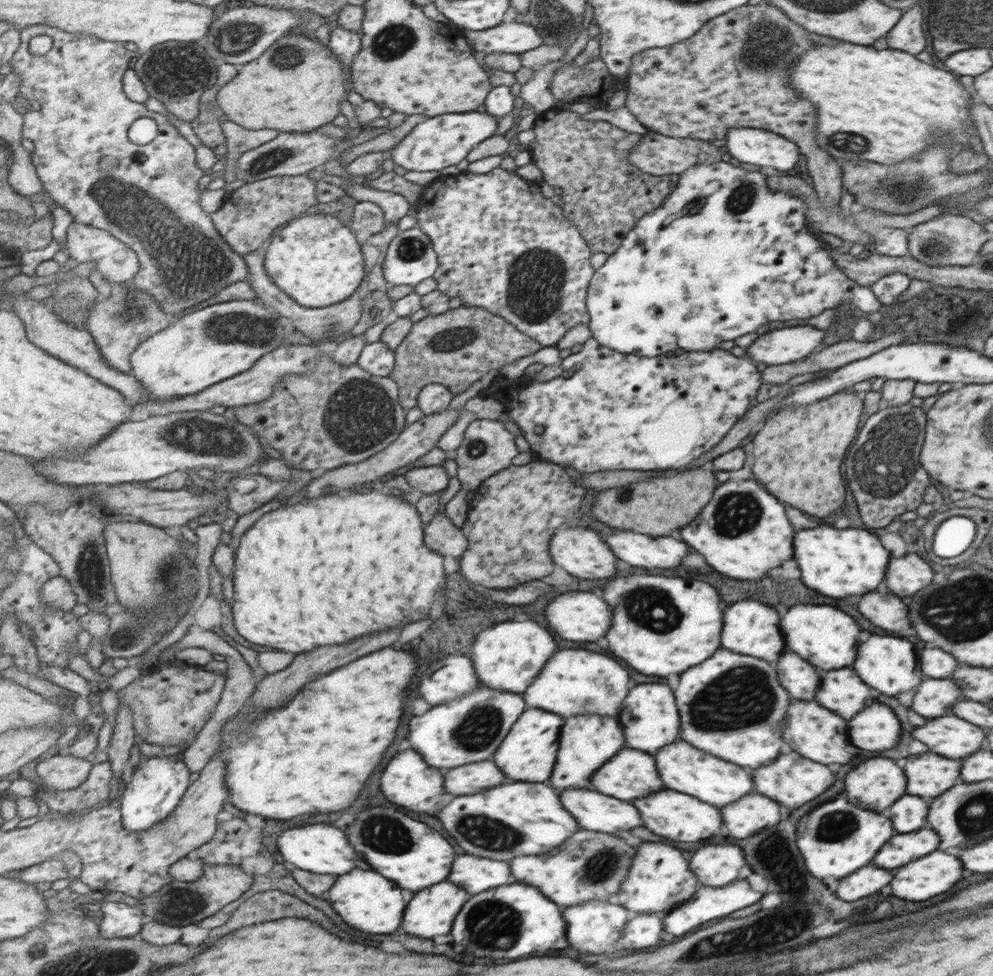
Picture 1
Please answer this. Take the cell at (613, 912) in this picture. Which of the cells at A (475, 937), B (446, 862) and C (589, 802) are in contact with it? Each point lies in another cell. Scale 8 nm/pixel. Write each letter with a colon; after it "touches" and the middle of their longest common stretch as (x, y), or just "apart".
A: touches (566, 921)
B: apart
C: apart

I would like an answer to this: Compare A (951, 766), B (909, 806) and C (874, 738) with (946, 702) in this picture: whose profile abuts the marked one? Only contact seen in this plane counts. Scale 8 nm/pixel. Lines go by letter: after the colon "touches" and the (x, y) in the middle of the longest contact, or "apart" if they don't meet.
A: apart
B: apart
C: apart

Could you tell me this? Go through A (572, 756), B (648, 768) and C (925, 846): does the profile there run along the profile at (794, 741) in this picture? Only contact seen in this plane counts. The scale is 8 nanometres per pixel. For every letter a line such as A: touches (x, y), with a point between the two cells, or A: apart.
A: apart
B: apart
C: apart

